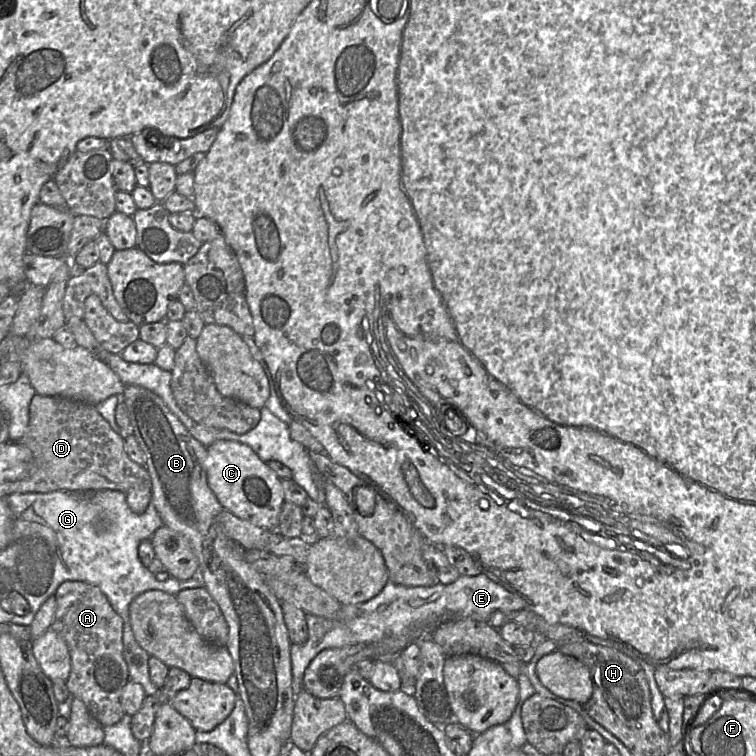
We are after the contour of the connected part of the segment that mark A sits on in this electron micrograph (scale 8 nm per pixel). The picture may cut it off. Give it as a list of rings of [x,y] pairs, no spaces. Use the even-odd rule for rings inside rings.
[[[66,581],[57,589],[56,611],[51,625],[66,643],[71,658],[71,671],[65,681],[71,696],[81,700],[90,714],[103,726],[111,726],[121,720],[124,710],[120,703],[122,690],[130,680],[128,667],[123,657],[123,621],[110,605],[101,590],[82,581]]]

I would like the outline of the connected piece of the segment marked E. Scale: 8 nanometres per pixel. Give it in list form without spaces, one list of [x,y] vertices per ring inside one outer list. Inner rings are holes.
[[[482,573],[477,576],[459,576],[453,583],[436,583],[433,586],[402,586],[388,581],[383,589],[370,600],[353,605],[342,605],[337,616],[334,618],[323,618],[306,613],[308,640],[304,644],[292,644],[290,648],[294,696],[296,697],[303,689],[303,678],[307,667],[325,649],[341,648],[363,642],[378,642],[385,637],[401,633],[416,622],[427,622],[427,625],[432,625],[432,630],[434,630],[438,625],[447,621],[471,618],[489,621],[492,626],[498,629],[503,623],[508,622],[503,620],[503,613],[519,611],[525,608],[526,602],[521,596]]]

